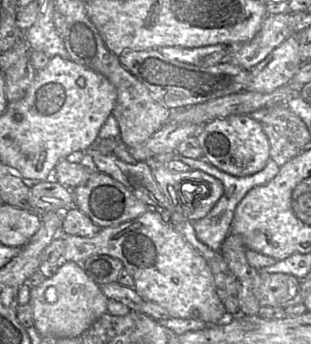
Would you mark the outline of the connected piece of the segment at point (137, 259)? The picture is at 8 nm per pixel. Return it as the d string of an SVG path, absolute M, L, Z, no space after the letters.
M148 209L141 216L116 226L101 228L92 237L65 236L62 261L82 263L92 255L108 255L122 262L134 279L134 290L146 301L154 302L168 311L169 318L199 319L207 325L226 320L226 311L217 292L211 270L199 252L184 237L167 225L160 215Z

